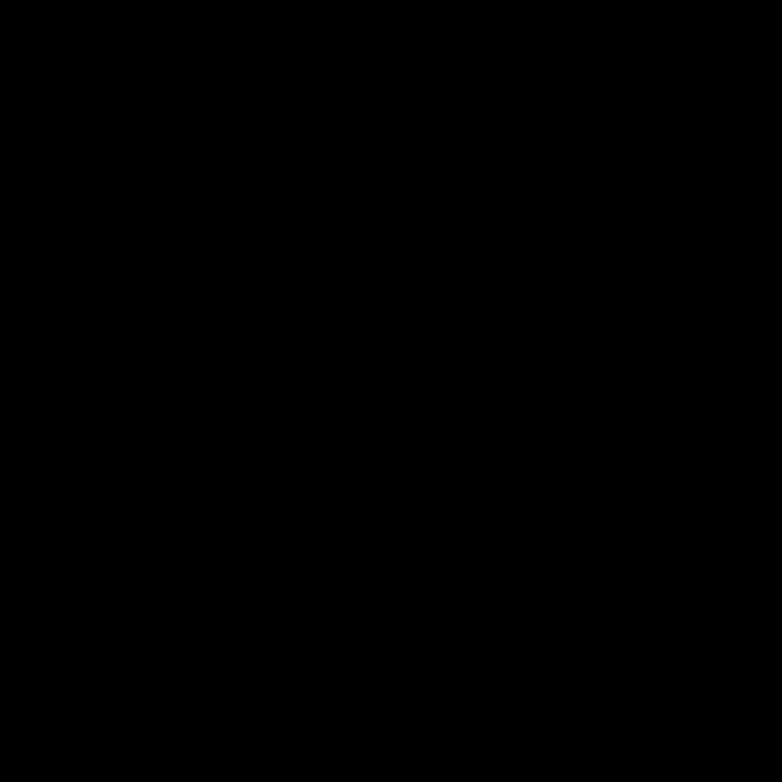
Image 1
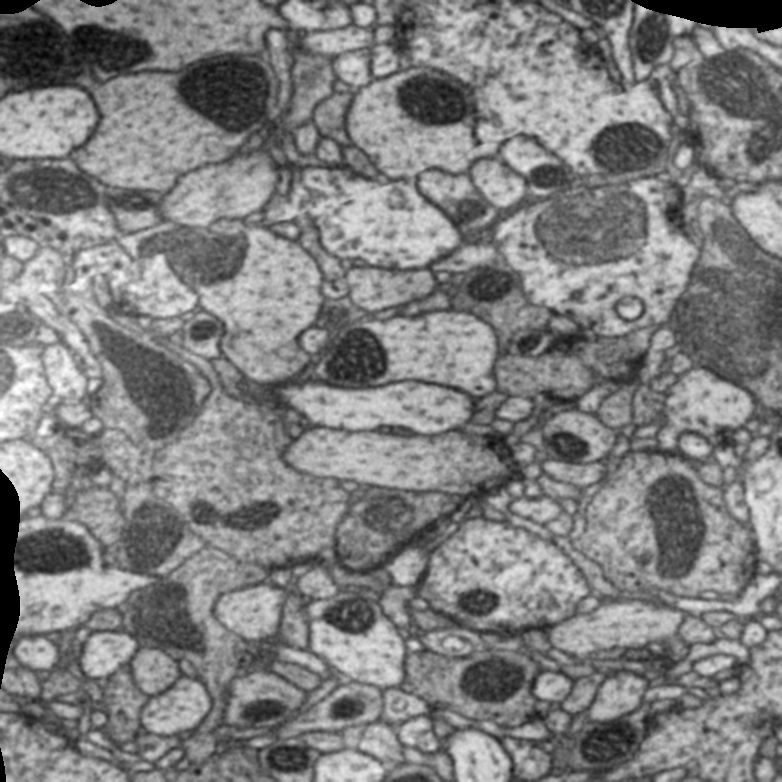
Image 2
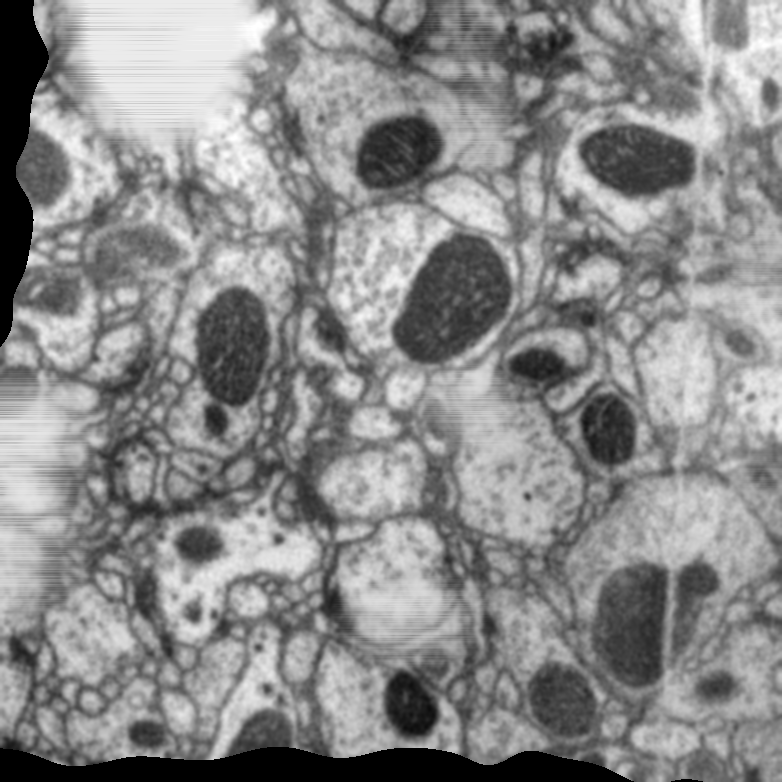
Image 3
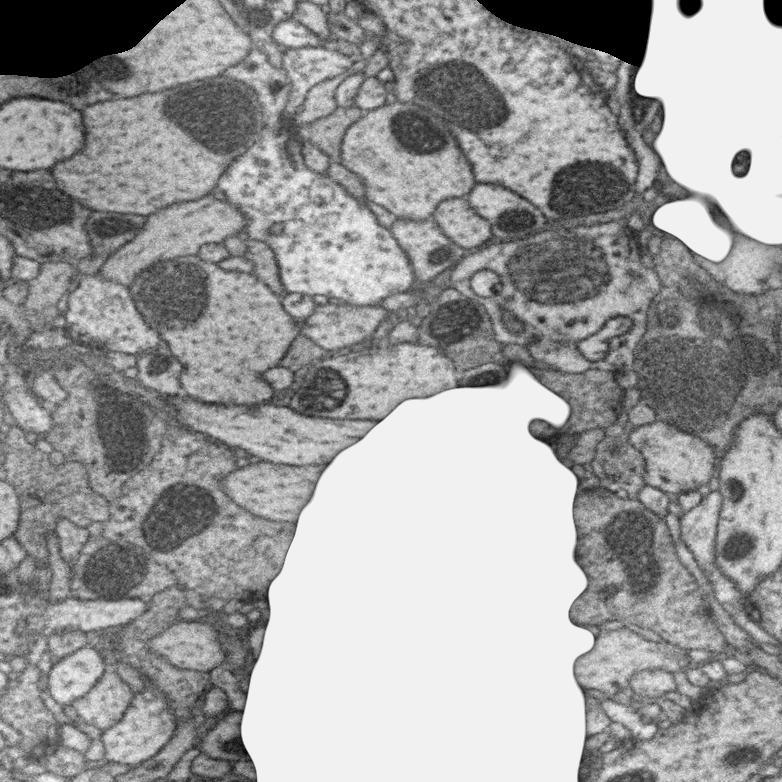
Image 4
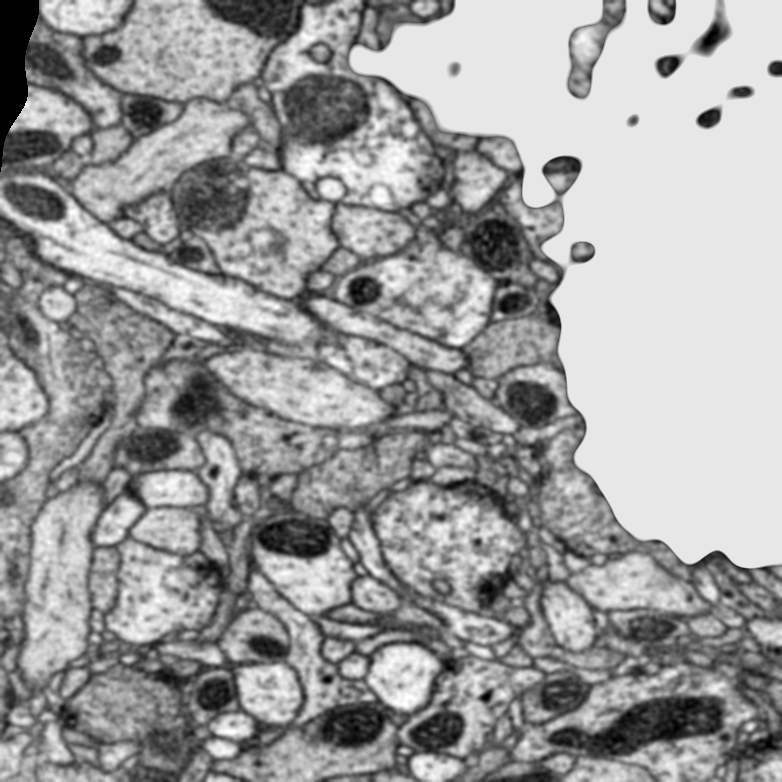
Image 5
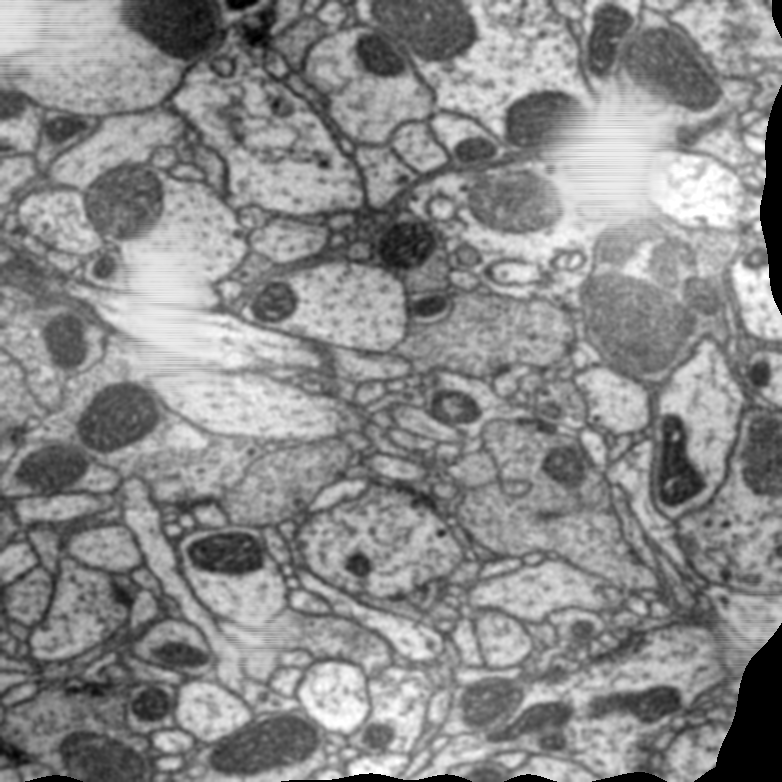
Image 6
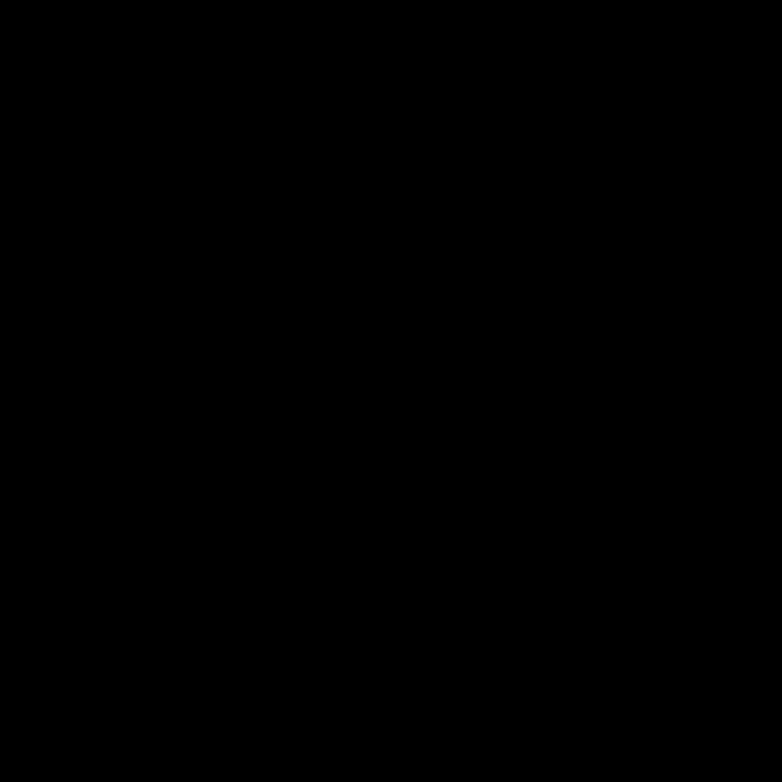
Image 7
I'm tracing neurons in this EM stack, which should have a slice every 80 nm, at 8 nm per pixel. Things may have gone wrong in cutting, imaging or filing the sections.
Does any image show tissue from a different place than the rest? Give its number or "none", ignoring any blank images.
3

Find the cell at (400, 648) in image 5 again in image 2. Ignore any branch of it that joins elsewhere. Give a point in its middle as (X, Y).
(480, 767)

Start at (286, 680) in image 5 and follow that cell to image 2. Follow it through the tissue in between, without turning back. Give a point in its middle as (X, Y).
(346, 774)

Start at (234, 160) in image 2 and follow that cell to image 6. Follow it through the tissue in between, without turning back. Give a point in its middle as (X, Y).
(125, 140)

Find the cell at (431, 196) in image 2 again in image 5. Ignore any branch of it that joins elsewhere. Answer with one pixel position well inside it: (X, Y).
(475, 180)

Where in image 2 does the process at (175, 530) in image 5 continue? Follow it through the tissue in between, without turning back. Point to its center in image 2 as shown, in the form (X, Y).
(252, 613)

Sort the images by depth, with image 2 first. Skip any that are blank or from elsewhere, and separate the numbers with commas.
2, 4, 6, 5

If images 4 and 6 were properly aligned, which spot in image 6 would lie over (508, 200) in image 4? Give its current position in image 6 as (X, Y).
(470, 128)

